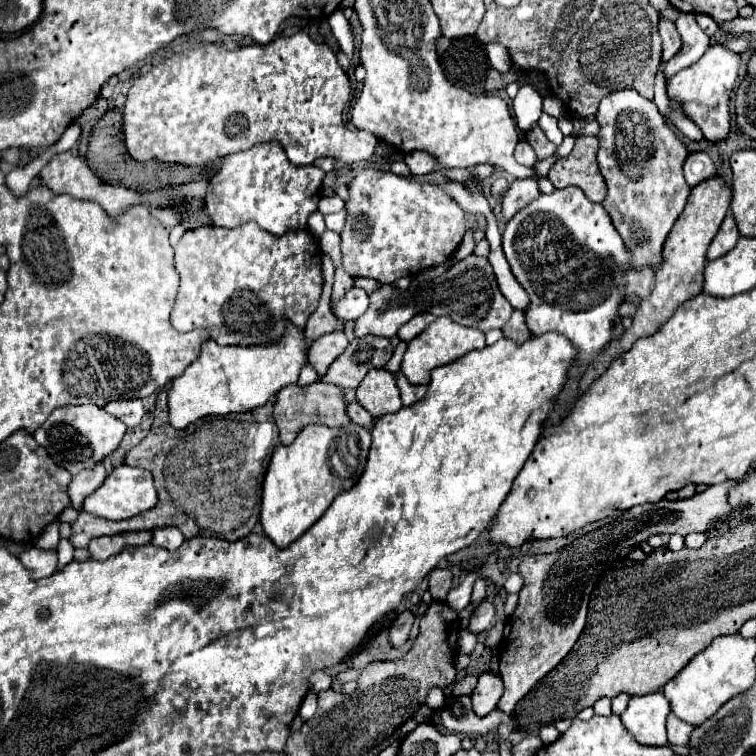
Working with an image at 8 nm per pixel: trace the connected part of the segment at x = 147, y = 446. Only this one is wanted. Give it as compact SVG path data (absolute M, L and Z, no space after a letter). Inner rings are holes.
M171 380L157 394L153 426L149 434L143 438L141 444L131 448L125 456L127 466L149 468L149 472L155 476L155 488L159 496L157 506L143 514L119 522L101 522L99 516L81 512L79 518L71 524L73 534L69 540L75 548L87 548L89 540L105 534L151 530L159 526L177 526L185 538L221 536L225 540L235 540L247 536L257 524L259 504L261 504L261 482L275 444L269 446L267 444L263 446L261 442L257 444L255 434L261 424L273 420L271 418L273 402L269 400L269 404L263 404L243 414L223 416L223 420L221 416L197 420L195 424L189 424L187 428L179 430L179 440L177 440L177 430L169 424L169 416L167 416L167 388L171 388ZM159 428L173 428L173 430L159 430ZM183 434L187 434L187 440L181 438ZM163 476L167 480L167 490Z

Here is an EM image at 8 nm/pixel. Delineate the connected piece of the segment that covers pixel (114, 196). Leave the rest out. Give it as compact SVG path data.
M57 154L43 170L41 170L41 180L55 192L55 194L69 194L73 198L85 198L85 200L93 200L97 204L103 206L103 210L111 216L123 212L125 208L133 206L139 202L139 194L135 190L123 188L123 186L113 186L113 184L105 184L101 182L93 170L85 164L85 160L81 156L71 156L71 154Z

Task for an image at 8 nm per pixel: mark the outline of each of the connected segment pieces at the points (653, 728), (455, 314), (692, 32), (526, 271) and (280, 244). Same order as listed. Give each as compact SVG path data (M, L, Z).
M663 692L647 694L647 696L633 696L621 714L621 722L625 730L645 746L665 746L667 732L665 732L665 718L671 712L667 698Z
M471 254L465 260L461 260L459 264L455 264L453 268L445 270L441 276L427 280L425 284L421 284L421 288L415 288L411 292L409 290L399 292L393 286L381 286L379 290L375 290L369 296L367 312L355 322L355 336L361 338L367 334L373 334L373 336L391 338L417 312L449 316L457 324L487 332L491 328L501 328L509 320L513 308L505 300L505 296L499 292L487 258L477 258Z
M681 12L677 18L677 30L683 38L683 46L677 52L677 56L673 56L669 62L663 64L663 74L669 80L673 74L677 74L679 70L691 66L695 60L699 60L703 56L703 52L709 46L709 38L707 34L699 28L695 14L685 14Z
M577 186L539 196L523 212L517 212L503 230L503 252L515 278L529 294L529 306L523 314L531 336L557 332L569 338L577 350L577 366L593 362L607 348L619 306L631 296L649 298L655 280L651 266L633 266L631 252L605 208L591 202Z
M243 224L237 228L201 226L189 230L175 248L175 268L181 276L181 288L171 310L171 324L179 332L203 328L219 344L251 346L269 340L275 342L283 334L285 320L293 322L297 328L305 328L309 314L315 310L323 284L319 256L321 250L317 240L305 232L287 232L277 238L263 232L257 224Z

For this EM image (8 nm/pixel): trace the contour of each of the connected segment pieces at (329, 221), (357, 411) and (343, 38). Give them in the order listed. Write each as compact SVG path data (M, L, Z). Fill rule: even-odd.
M343 208L341 212L327 214L327 216L325 216L325 224L327 224L327 228L333 230L333 232L343 232L345 220L347 220L347 210L345 210L345 208Z
M349 402L347 414L349 414L351 422L355 422L355 424L359 424L359 426L365 426L365 428L369 428L369 426L375 422L375 416L371 416L371 414L369 414L363 406L359 406L357 402Z
M337 8L337 10L327 18L327 22L329 22L331 32L333 32L333 36L337 38L341 50L343 50L349 58L353 58L353 28L351 28L349 20L347 20L347 18L343 16L343 12Z

